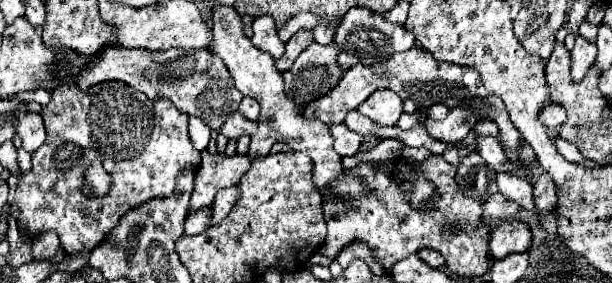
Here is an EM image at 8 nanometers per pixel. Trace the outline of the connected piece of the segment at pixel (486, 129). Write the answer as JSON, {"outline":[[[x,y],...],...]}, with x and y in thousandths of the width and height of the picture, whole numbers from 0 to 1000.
{"outline":[[[783,428],[757,505],[743,505],[743,512],[737,512],[737,519],[766,519],[766,512],[773,512],[773,505],[779,498],[779,484],[792,484],[792,477],[812,484],[812,477],[815,477],[812,456],[815,456],[815,449],[812,449],[809,428]]]}

